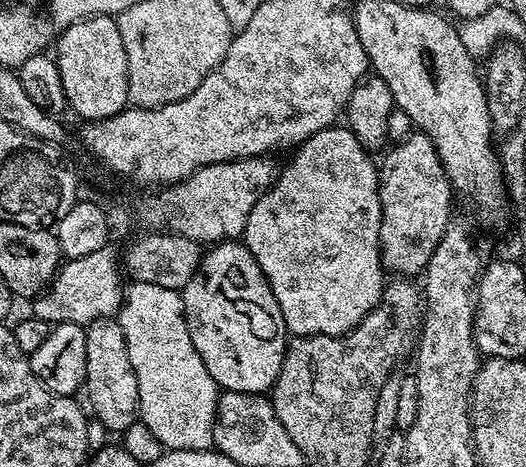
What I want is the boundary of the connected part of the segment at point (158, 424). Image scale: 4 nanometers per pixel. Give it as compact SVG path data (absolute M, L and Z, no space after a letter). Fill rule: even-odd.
M128 283L117 321L124 331L129 362L136 371L141 422L166 449L209 450L214 445L215 412L219 409L221 389L209 370L205 370L205 362L201 362L201 354L197 354L193 338L189 338L187 319L183 316L182 295L165 286Z

